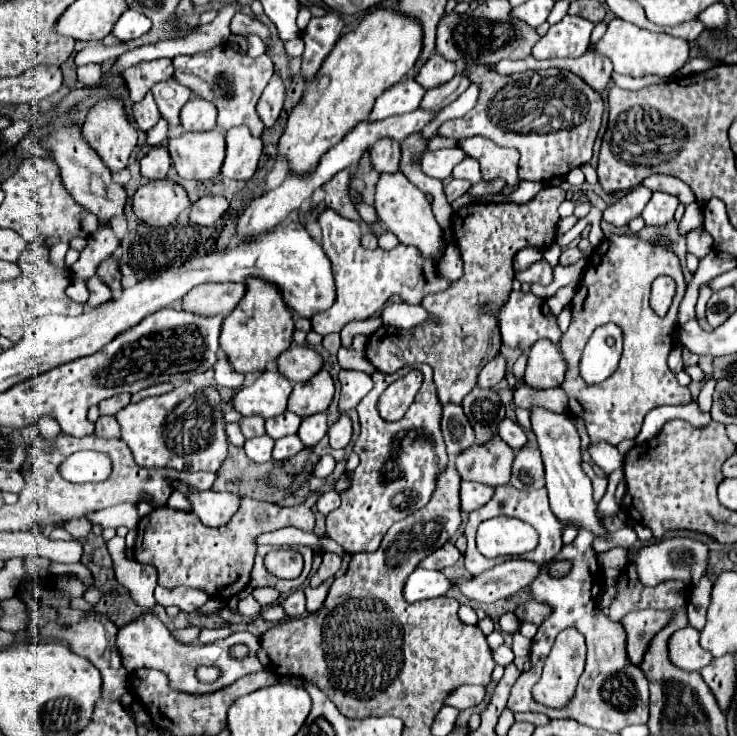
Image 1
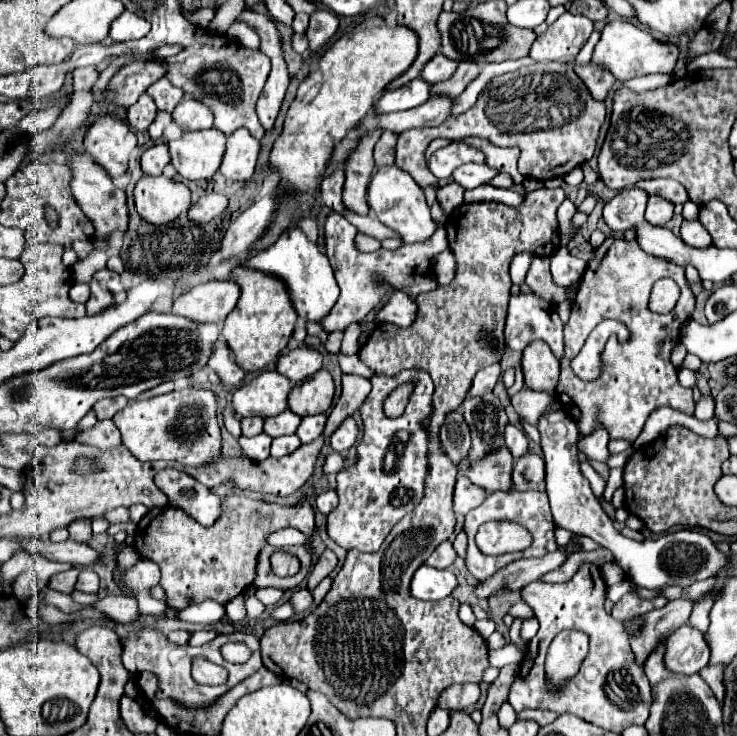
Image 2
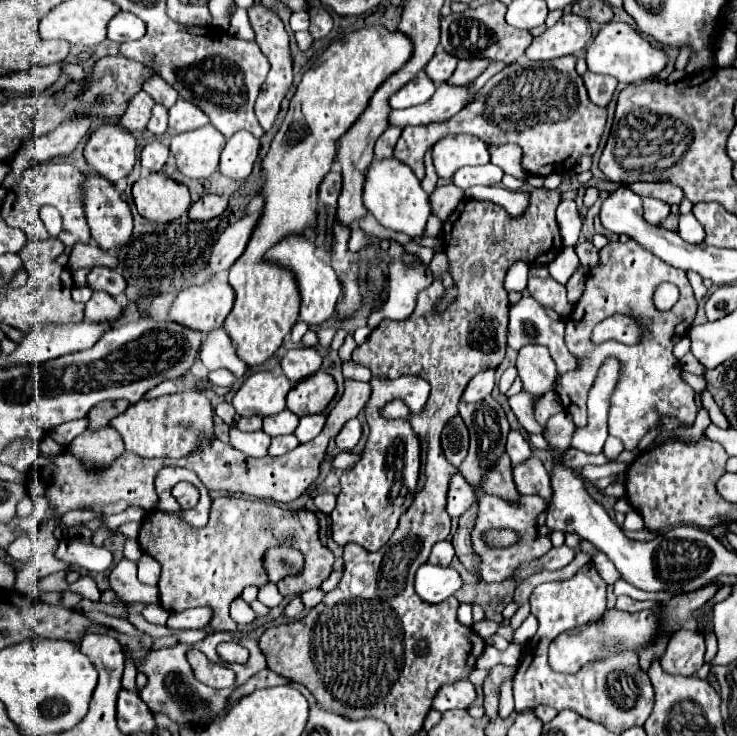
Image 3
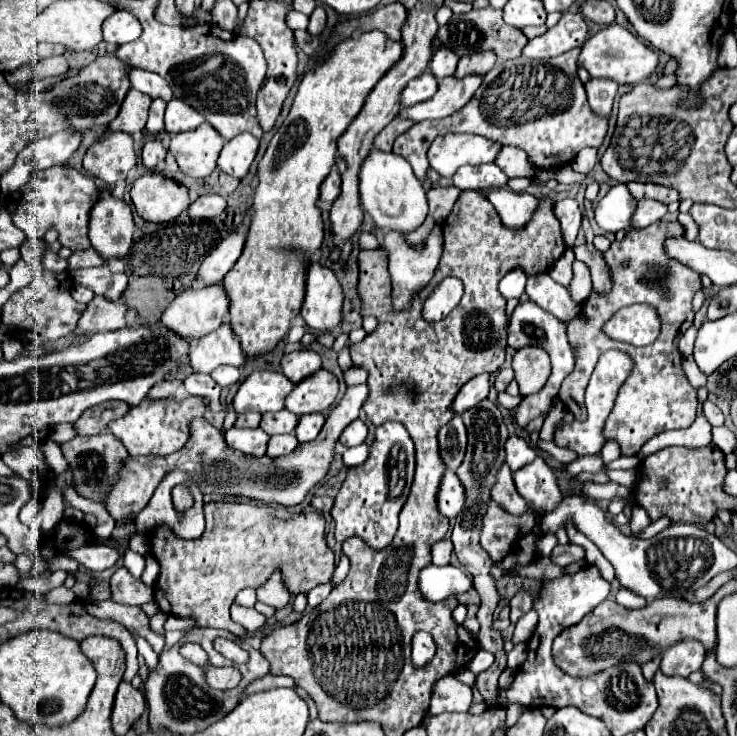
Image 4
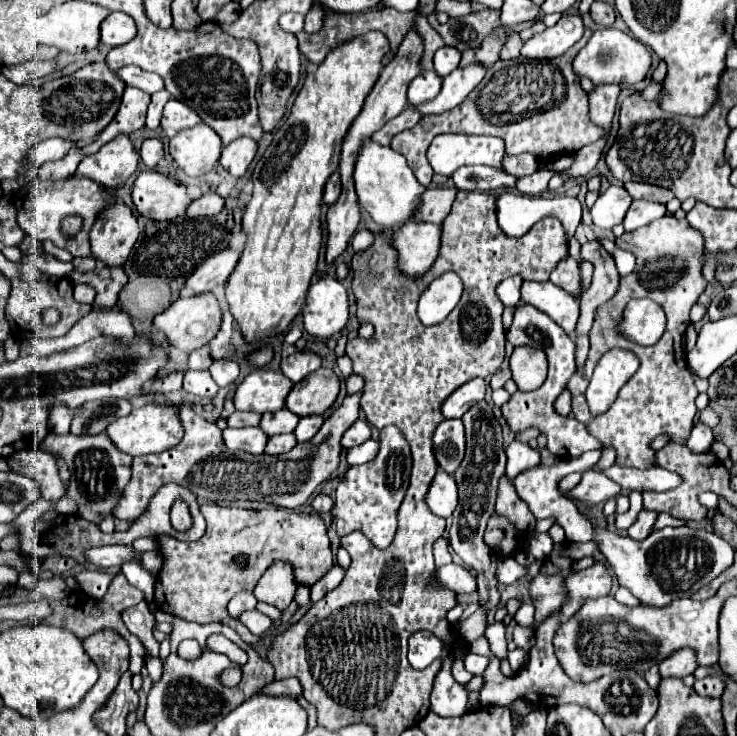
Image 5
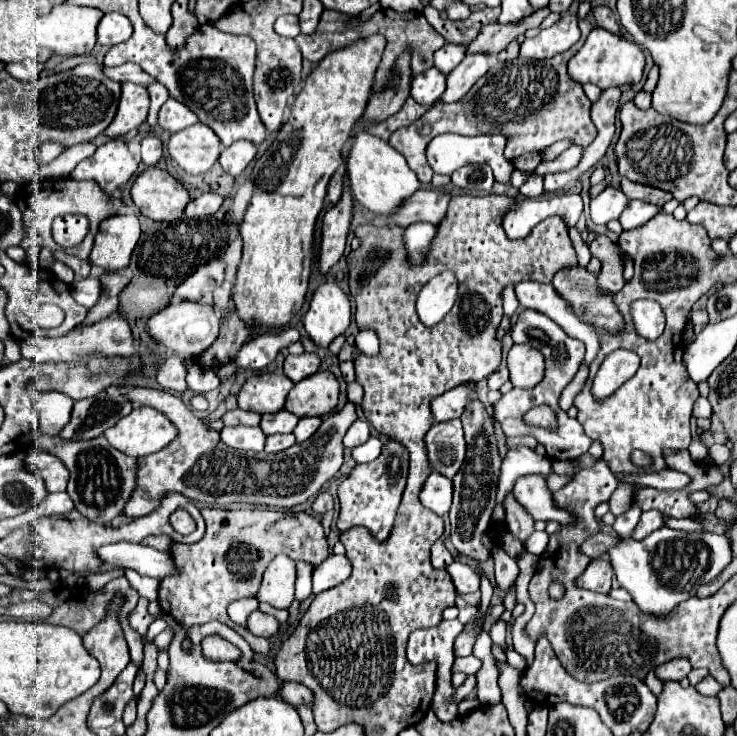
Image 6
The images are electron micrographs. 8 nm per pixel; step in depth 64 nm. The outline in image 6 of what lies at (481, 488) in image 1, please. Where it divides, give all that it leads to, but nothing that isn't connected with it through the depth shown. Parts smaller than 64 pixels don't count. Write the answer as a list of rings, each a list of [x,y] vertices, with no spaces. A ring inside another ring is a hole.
[[[432,472],[420,492],[420,502],[438,516],[448,514],[452,504],[452,480],[440,472]]]

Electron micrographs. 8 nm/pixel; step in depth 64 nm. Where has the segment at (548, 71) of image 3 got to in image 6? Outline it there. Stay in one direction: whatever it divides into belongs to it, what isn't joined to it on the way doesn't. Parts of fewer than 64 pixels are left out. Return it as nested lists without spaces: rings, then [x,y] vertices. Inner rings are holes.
[[[580,20],[582,38],[566,52],[550,60],[520,60],[514,62],[494,62],[490,72],[486,72],[474,88],[456,104],[434,104],[420,120],[400,128],[390,136],[390,146],[396,148],[416,172],[422,184],[430,184],[430,168],[424,152],[428,142],[444,132],[456,132],[464,136],[476,134],[502,134],[508,136],[508,160],[518,158],[526,152],[542,152],[558,140],[570,140],[578,146],[588,146],[596,138],[596,126],[590,120],[590,100],[582,86],[576,84],[568,72],[568,60],[584,46],[592,24]],[[530,68],[532,68],[532,90],[530,90]]]

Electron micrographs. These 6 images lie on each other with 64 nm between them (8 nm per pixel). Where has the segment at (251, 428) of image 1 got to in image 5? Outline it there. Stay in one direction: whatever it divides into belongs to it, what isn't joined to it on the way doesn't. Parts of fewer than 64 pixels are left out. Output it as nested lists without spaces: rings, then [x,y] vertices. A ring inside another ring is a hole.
[[[234,412],[228,416],[228,426],[232,428],[242,428],[242,426],[258,426],[260,424],[260,414],[258,412]]]

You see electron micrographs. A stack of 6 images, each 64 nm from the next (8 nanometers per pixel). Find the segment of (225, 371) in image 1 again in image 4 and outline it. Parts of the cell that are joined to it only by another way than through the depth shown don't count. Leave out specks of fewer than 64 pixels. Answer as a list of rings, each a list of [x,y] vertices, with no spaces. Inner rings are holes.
[[[222,324],[216,332],[204,336],[204,340],[198,340],[190,352],[190,366],[196,372],[204,372],[204,374],[210,374],[214,368],[224,364],[242,368],[244,362],[246,358],[228,324]]]

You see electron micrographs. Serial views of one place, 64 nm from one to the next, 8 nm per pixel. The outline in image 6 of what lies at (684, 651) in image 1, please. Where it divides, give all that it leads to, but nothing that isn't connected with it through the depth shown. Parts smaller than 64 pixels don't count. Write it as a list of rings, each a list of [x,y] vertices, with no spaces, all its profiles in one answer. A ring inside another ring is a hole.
[[[676,658],[670,660],[668,664],[660,664],[660,668],[656,668],[656,676],[666,682],[666,680],[682,680],[688,676],[688,672],[692,670],[692,666],[688,664],[688,660],[684,658]]]

